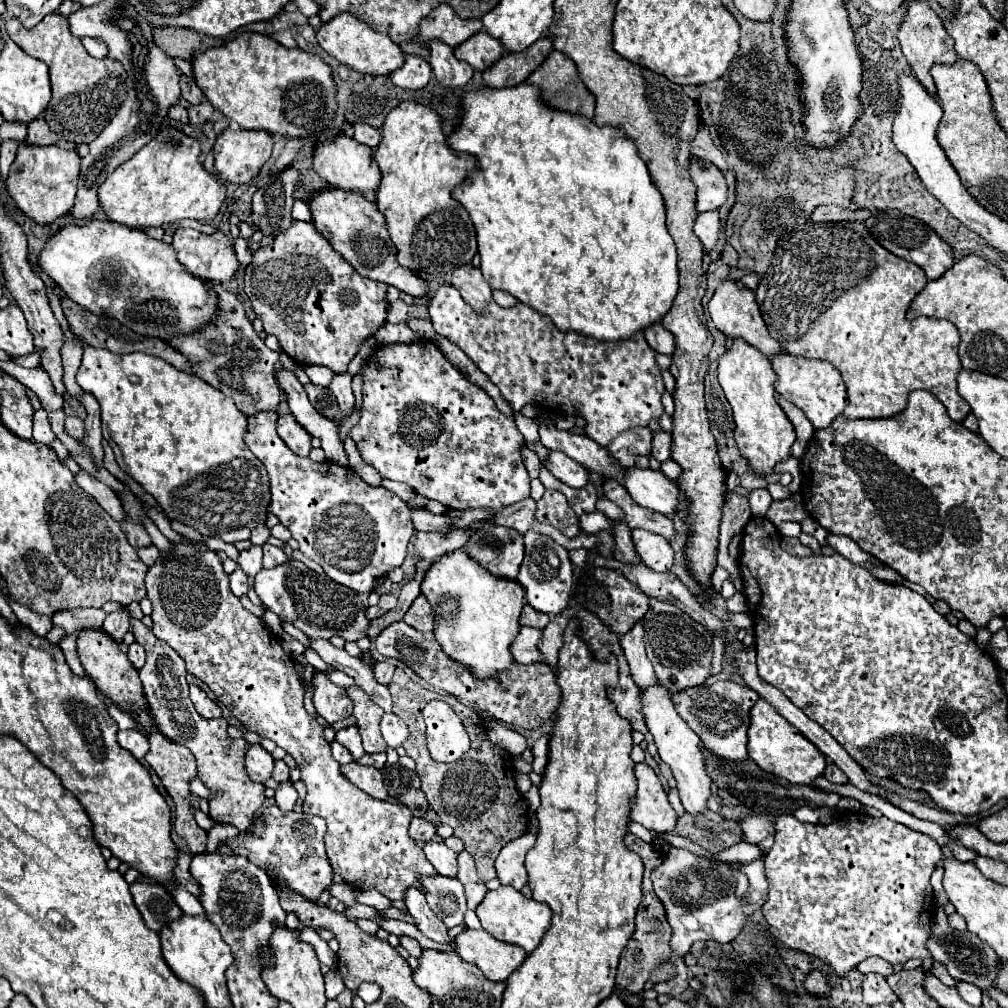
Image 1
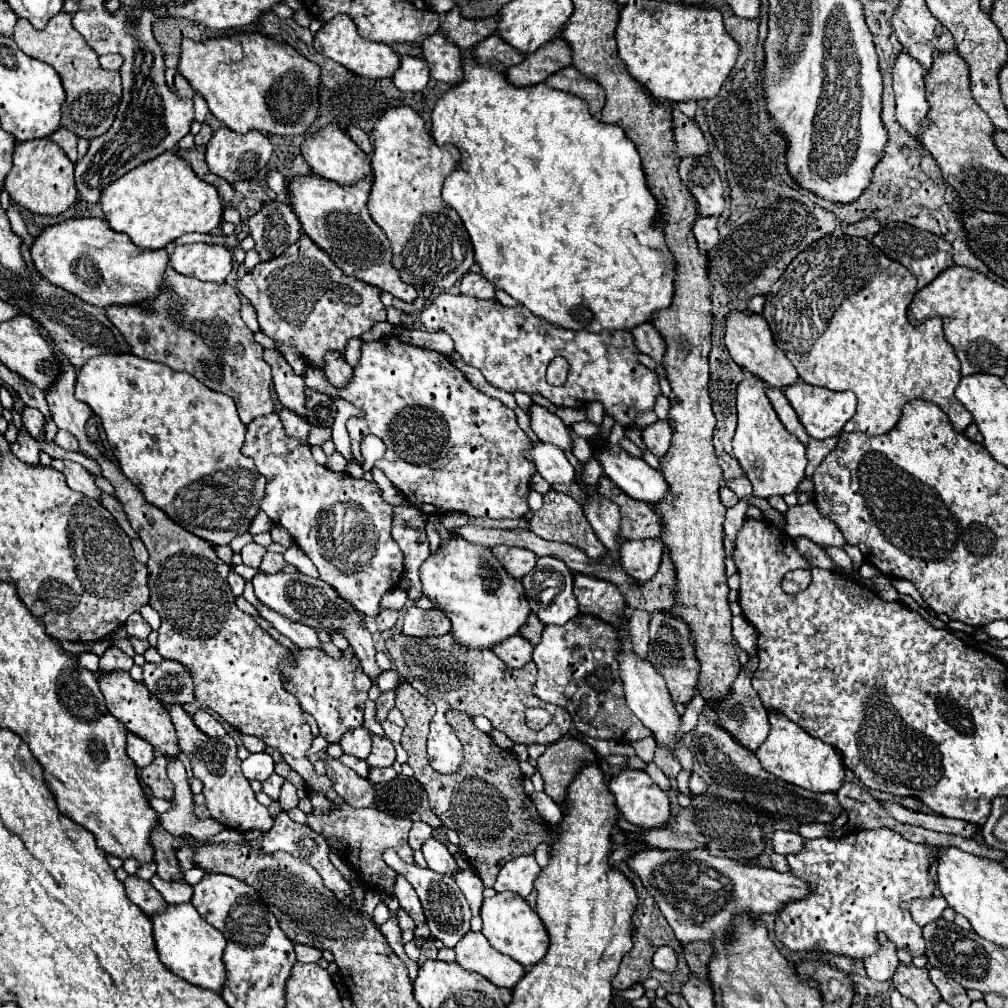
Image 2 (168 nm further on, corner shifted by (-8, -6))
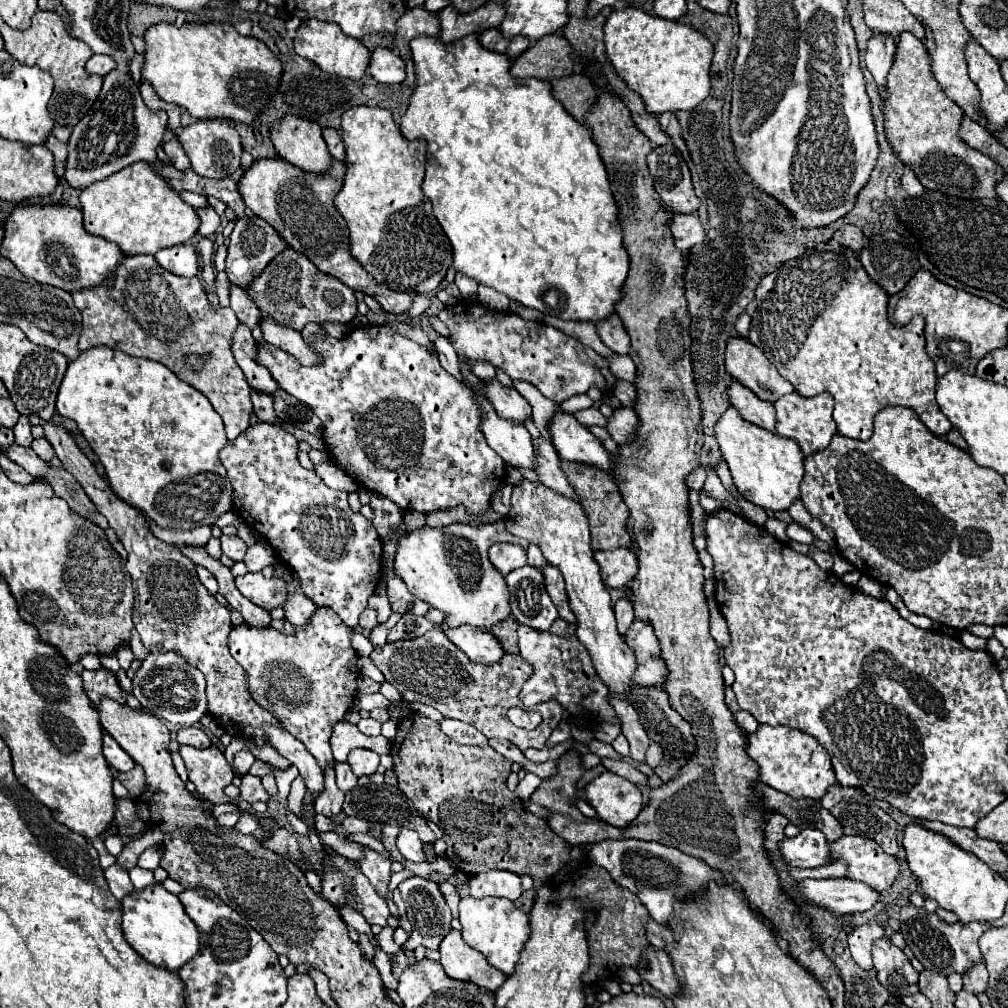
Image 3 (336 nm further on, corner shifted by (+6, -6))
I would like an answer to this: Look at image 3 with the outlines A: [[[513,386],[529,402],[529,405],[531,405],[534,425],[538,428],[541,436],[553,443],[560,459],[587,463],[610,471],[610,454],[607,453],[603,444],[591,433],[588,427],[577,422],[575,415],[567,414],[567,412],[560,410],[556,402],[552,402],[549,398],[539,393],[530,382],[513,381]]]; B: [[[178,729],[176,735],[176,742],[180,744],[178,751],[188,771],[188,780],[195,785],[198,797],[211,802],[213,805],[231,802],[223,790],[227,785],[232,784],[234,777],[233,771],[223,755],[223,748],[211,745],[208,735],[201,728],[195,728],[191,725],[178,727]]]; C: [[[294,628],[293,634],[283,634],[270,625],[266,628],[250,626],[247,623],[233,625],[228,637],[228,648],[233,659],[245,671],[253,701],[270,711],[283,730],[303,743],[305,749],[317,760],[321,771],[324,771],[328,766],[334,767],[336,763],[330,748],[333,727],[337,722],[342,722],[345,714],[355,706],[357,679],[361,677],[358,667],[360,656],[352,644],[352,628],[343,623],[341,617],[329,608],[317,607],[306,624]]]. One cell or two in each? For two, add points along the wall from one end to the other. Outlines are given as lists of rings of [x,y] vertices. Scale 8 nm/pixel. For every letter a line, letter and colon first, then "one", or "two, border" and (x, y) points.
A: two, border (559, 409), (548, 422), (547, 428), (550, 439)
B: two, border (180, 745), (192, 745), (197, 748), (210, 745)
C: one

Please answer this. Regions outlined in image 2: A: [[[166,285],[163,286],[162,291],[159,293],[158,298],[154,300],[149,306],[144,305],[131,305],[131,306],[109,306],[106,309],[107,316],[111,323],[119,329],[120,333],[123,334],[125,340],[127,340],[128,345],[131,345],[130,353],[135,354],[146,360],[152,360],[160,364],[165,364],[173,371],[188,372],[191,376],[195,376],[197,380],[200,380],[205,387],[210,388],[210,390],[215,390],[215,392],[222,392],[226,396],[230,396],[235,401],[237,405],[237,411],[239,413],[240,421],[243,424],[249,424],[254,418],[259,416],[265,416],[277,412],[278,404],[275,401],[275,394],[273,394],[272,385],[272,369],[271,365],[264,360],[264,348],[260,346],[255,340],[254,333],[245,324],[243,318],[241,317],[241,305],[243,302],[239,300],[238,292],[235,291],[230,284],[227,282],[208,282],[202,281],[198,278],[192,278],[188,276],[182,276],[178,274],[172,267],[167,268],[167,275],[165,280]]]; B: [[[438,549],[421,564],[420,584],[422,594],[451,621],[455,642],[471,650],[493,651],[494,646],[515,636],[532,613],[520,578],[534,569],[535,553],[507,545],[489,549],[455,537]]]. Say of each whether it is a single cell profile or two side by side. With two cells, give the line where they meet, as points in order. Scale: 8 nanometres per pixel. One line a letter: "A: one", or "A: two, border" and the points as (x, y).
A: one
B: two, border (491, 549), (491, 553), (506, 572), (519, 580)

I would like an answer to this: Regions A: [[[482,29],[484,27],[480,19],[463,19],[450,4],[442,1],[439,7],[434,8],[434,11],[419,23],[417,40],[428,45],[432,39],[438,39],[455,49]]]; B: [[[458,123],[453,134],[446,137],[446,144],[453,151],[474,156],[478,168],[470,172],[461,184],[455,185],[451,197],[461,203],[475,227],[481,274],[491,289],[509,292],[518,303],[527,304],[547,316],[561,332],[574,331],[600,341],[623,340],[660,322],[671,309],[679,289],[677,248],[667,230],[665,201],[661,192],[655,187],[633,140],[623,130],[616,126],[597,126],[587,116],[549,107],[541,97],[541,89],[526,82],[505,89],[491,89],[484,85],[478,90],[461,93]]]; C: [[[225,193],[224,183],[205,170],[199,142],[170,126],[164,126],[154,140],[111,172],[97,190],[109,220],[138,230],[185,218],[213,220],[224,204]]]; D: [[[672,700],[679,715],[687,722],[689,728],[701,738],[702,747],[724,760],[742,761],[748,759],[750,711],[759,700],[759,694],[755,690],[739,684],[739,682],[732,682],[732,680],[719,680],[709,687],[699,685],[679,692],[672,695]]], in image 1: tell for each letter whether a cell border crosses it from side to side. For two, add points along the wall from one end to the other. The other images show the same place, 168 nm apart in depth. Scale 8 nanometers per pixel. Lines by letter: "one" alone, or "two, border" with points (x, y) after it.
A: one
B: one
C: one
D: one

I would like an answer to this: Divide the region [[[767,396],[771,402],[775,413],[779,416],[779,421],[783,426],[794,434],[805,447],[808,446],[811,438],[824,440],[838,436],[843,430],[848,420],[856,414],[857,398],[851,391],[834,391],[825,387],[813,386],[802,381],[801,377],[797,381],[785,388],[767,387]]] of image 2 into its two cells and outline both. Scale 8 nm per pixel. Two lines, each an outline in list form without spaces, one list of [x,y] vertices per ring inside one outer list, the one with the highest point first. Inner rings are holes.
[[[798,377],[794,384],[782,388],[782,392],[793,406],[804,430],[811,438],[817,438],[817,440],[838,436],[848,420],[856,414],[857,398],[851,391],[834,391],[825,389],[825,387],[813,386]]]
[[[767,387],[767,396],[771,402],[775,413],[779,416],[779,421],[783,423],[783,426],[794,434],[795,437],[800,440],[805,447],[808,446],[811,436],[804,430],[803,424],[799,421],[797,413],[793,410],[793,406],[788,402],[782,389],[775,387]]]

